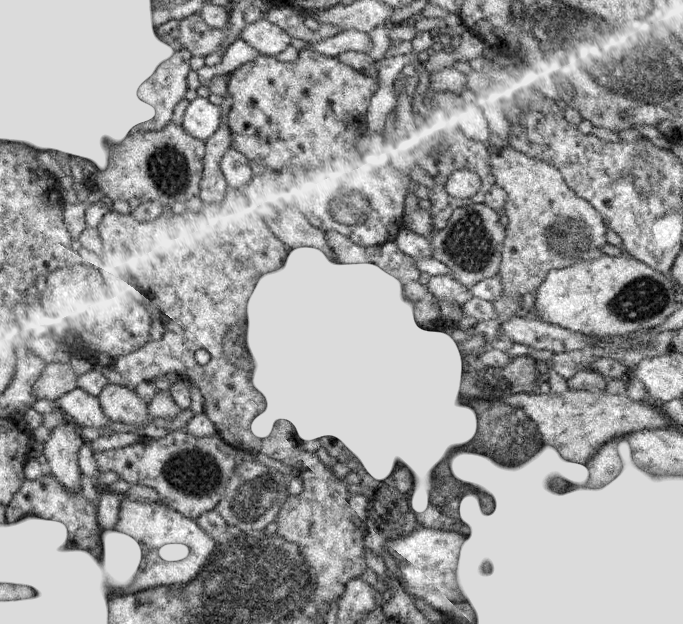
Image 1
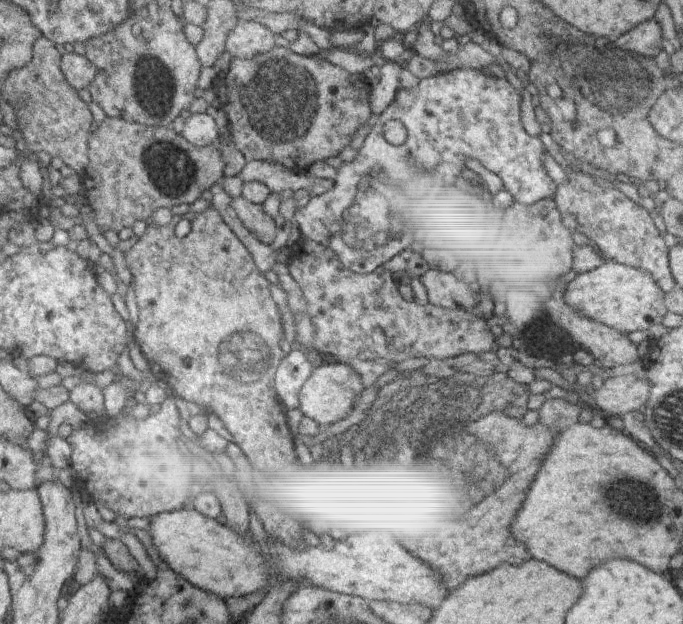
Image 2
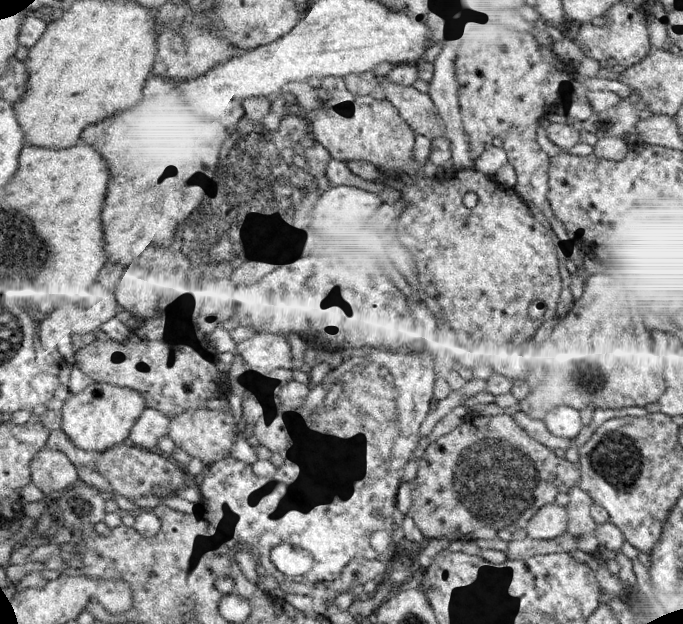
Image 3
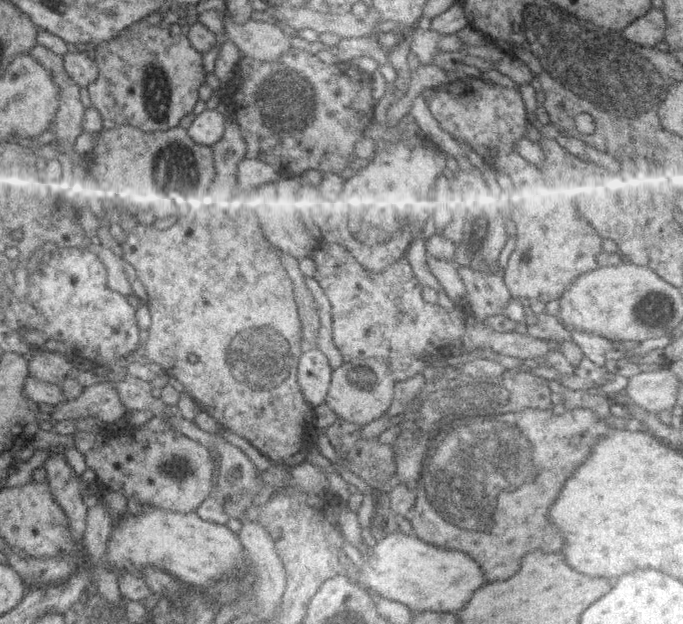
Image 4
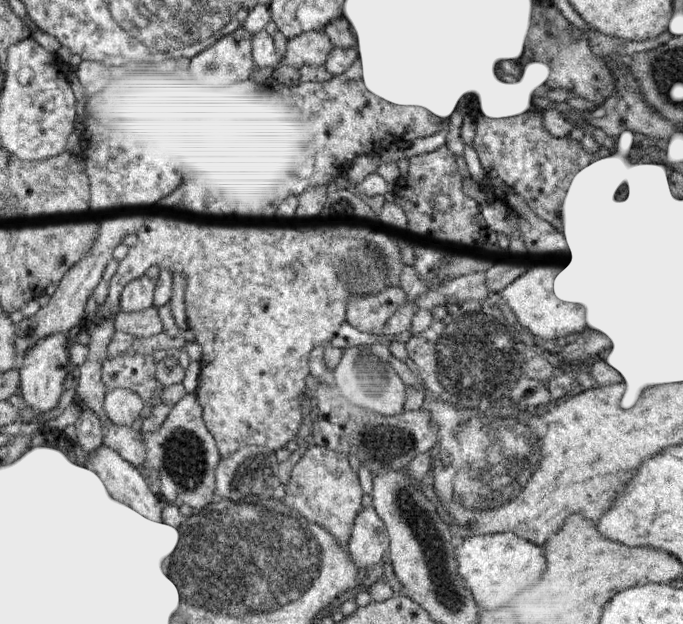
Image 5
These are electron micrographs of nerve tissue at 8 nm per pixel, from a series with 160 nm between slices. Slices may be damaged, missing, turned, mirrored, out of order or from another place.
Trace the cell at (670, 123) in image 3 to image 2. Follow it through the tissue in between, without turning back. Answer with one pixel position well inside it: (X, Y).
(19, 385)

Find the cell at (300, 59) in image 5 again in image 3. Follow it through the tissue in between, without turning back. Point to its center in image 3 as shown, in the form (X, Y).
(550, 522)

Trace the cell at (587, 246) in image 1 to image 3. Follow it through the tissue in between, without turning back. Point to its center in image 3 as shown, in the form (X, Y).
(205, 434)

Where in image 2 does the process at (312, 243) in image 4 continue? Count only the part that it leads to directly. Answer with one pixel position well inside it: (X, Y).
(252, 216)

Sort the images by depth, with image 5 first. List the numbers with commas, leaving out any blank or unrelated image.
5, 1, 4, 2, 3

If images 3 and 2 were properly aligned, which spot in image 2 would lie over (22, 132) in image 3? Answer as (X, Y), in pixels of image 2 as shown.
(561, 591)

